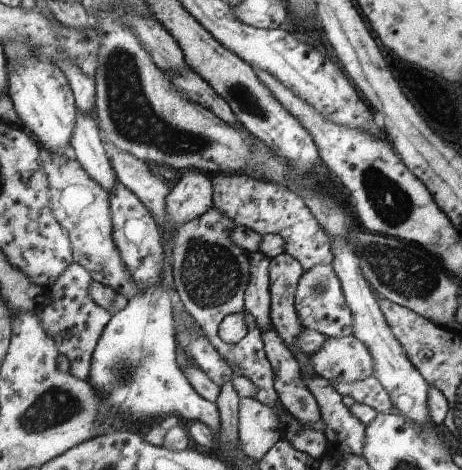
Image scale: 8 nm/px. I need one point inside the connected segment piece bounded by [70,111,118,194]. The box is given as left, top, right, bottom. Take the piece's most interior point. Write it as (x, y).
(86, 140)

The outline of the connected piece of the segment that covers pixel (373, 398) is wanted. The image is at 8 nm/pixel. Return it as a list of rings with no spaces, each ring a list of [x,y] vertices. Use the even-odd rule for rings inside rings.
[[[373,376],[355,382],[330,381],[330,386],[332,386],[340,396],[351,396],[356,402],[374,408],[377,414],[396,412],[396,408],[394,408],[392,402],[390,402],[390,396],[388,396],[384,388],[380,385],[380,382]]]

